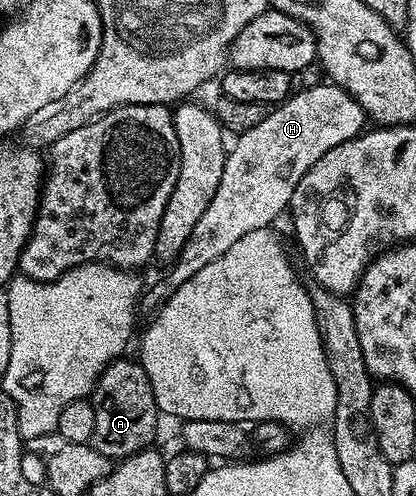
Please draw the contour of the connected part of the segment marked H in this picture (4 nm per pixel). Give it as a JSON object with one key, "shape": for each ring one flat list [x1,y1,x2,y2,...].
{"shape":[[323,83,323,85,315,85,299,91,294,92,284,103,272,108,269,115,254,128,245,130,234,138,226,154,219,188,216,189,206,212,199,217,199,222,195,225,194,232,191,233,186,244,183,245,179,257,164,272,166,274,161,279,150,286,148,284,138,296,135,309,138,316,143,317,142,320,147,321,153,318,175,292,181,291,182,286,189,283,191,277,197,276,204,266,221,259,223,253,229,251,230,247,239,241,239,238,245,237,247,233,255,229,272,226,272,222,281,213,283,215,288,208,295,186,302,180,303,174,307,173,307,169,323,153,327,153,328,149,333,149,335,145,351,140,362,132,363,123,367,121,365,111,342,87,337,84]]}

